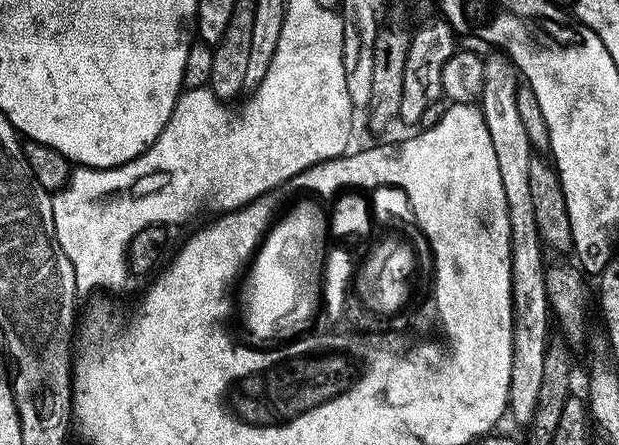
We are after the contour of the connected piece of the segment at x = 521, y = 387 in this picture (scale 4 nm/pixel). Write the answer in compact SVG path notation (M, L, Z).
M494 52L484 61L484 84L480 95L480 109L488 136L492 136L492 149L496 152L496 164L500 168L500 180L504 184L504 196L508 200L508 216L512 224L512 284L514 285L514 356L510 377L509 413L514 413L522 428L529 427L540 400L540 384L544 384L544 356L551 341L550 322L552 309L545 292L546 262L542 258L544 243L538 235L536 208L532 208L532 191L528 185L528 168L536 156L528 140L527 129L520 121L516 108L516 94L520 75L513 62L501 52Z

